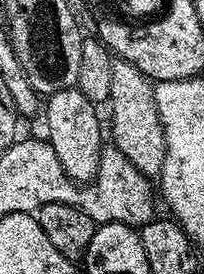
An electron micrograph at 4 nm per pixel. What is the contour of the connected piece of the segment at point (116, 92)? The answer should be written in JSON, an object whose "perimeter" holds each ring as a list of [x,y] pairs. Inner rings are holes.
{"perimeter":[[[115,60],[112,64],[112,92],[110,93],[108,109],[110,109],[108,134],[109,137],[110,134],[114,137],[111,138],[112,145],[120,152],[124,152],[124,156],[128,156],[128,160],[132,160],[132,164],[136,164],[140,168],[140,172],[144,172],[148,176],[161,175],[164,156],[166,155],[166,141],[164,140],[164,128],[160,124],[160,116],[156,112],[154,86],[151,79],[143,76],[132,64]]]}

